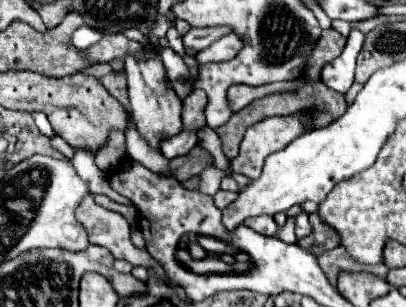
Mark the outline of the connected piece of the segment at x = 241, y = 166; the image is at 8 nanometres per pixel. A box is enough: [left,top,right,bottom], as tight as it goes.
[231,112,313,180]

